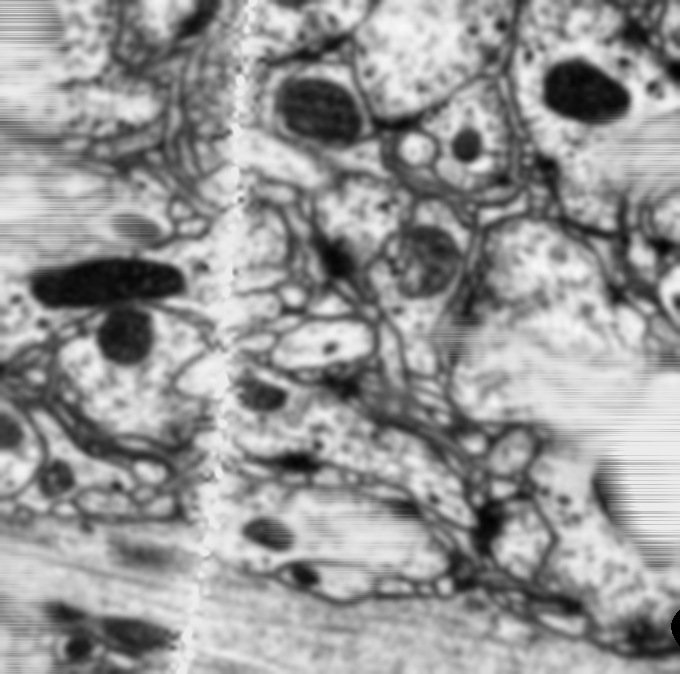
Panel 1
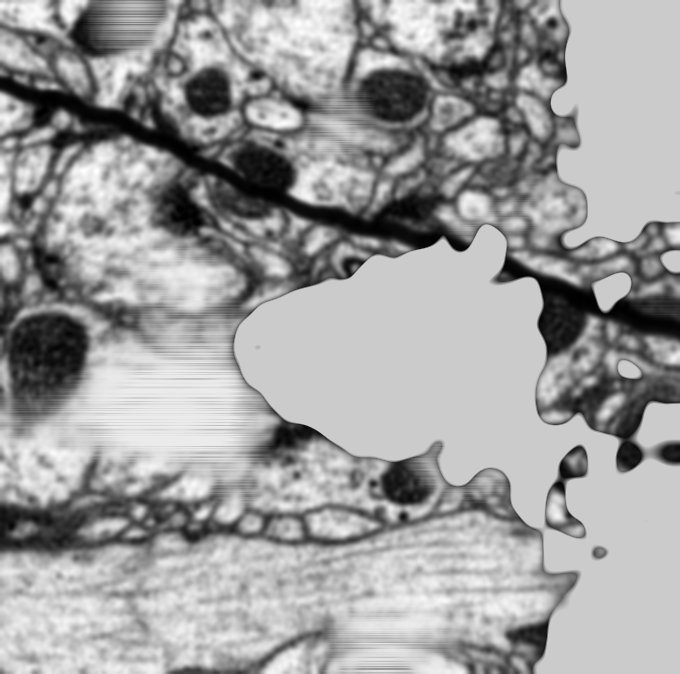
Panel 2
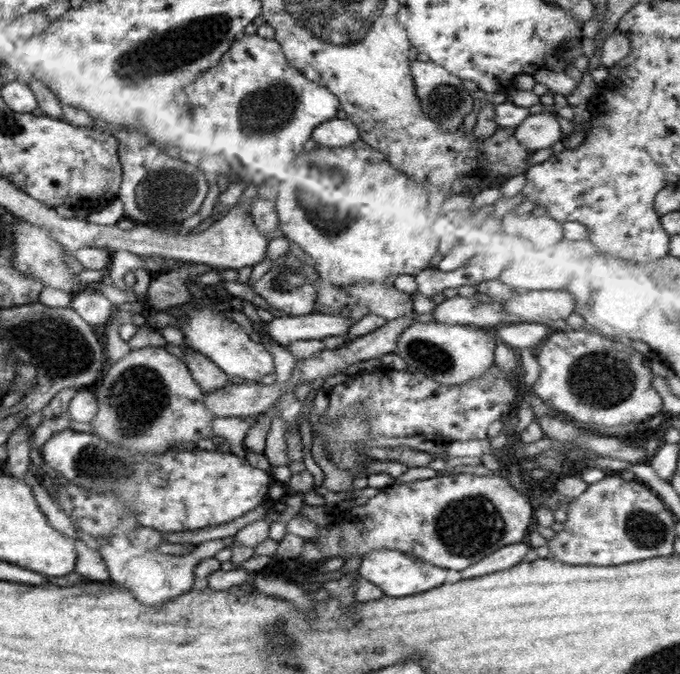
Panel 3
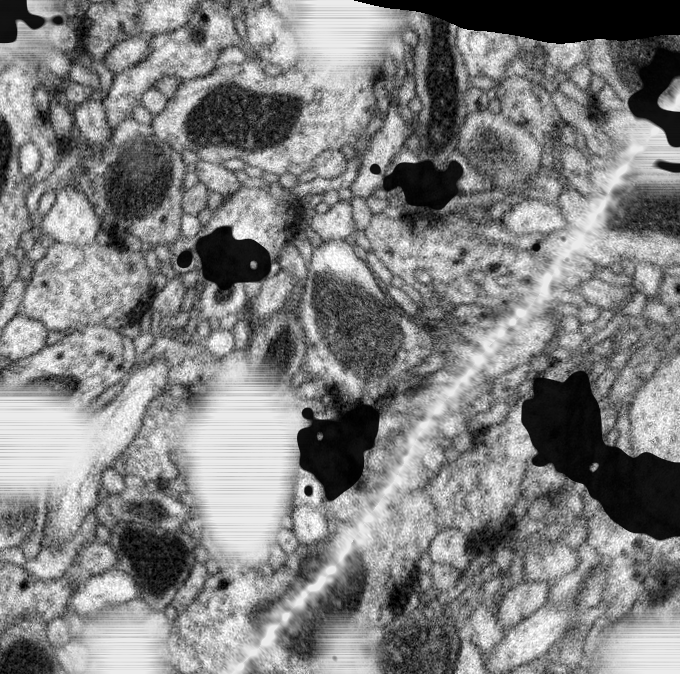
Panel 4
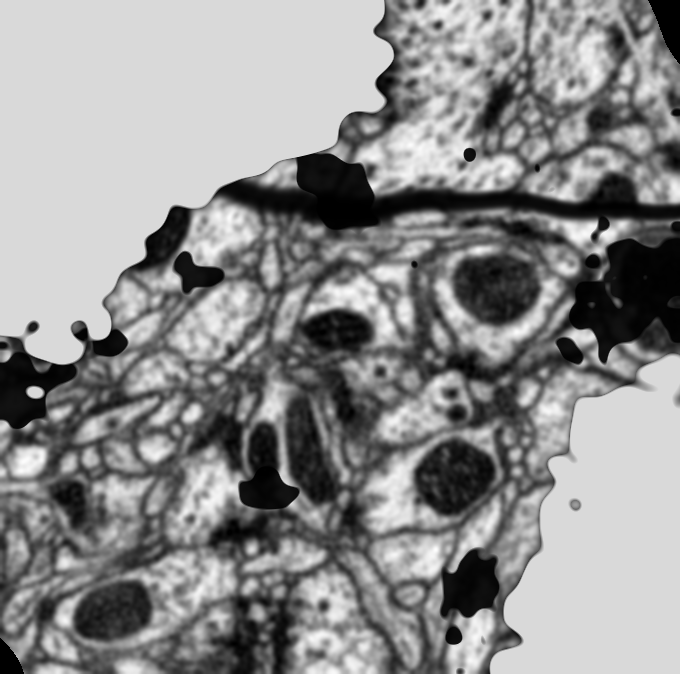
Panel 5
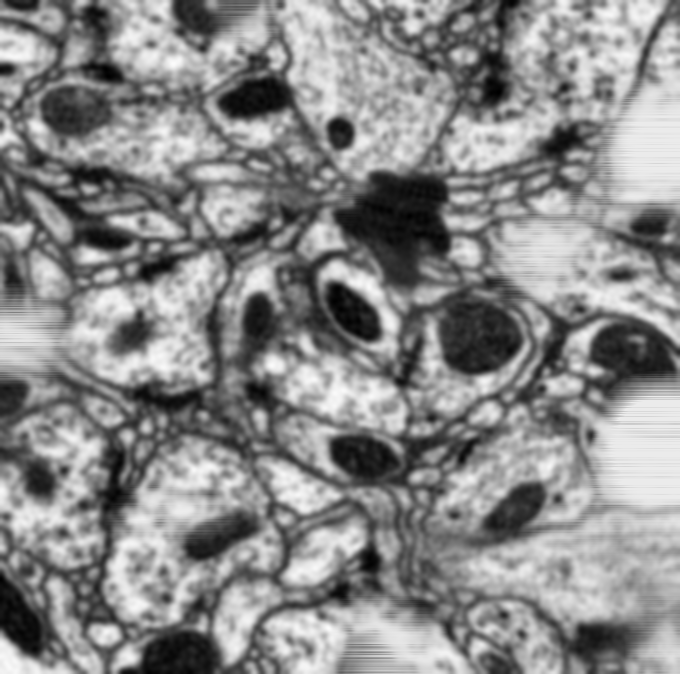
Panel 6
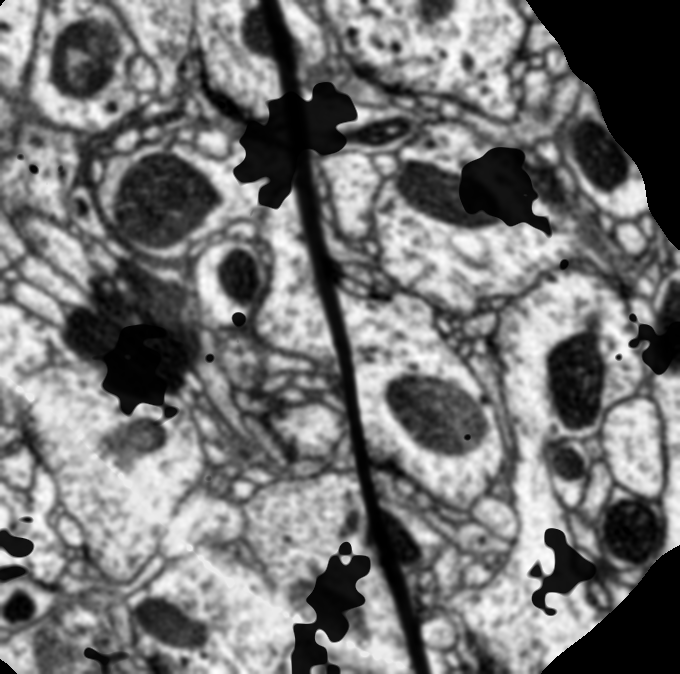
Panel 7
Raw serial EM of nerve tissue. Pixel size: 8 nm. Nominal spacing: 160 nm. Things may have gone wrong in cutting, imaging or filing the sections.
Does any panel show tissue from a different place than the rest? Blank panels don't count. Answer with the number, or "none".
4

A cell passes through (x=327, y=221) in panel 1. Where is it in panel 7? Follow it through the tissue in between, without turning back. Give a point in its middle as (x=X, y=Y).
(x=203, y=517)

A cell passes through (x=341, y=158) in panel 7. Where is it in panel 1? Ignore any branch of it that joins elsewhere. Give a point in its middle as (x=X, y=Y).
(x=340, y=582)

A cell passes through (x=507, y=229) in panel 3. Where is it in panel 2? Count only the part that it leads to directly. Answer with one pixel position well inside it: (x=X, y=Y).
(x=474, y=206)

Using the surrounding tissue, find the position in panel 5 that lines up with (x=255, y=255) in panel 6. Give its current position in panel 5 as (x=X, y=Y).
(x=257, y=363)

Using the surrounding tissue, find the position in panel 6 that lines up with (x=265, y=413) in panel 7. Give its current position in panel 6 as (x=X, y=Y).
(x=270, y=216)

